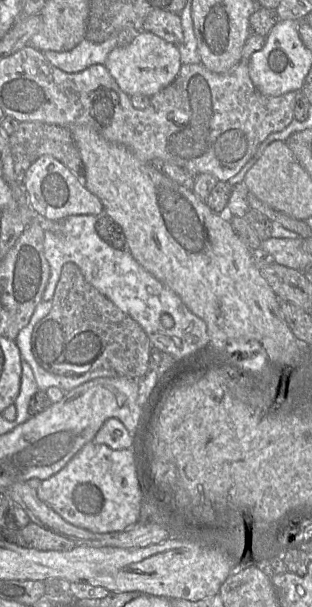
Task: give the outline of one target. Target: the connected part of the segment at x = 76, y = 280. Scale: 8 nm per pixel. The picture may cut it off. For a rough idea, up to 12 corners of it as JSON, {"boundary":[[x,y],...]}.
{"boundary":[[67,262],[34,327],[55,375],[142,378],[142,327]]}

